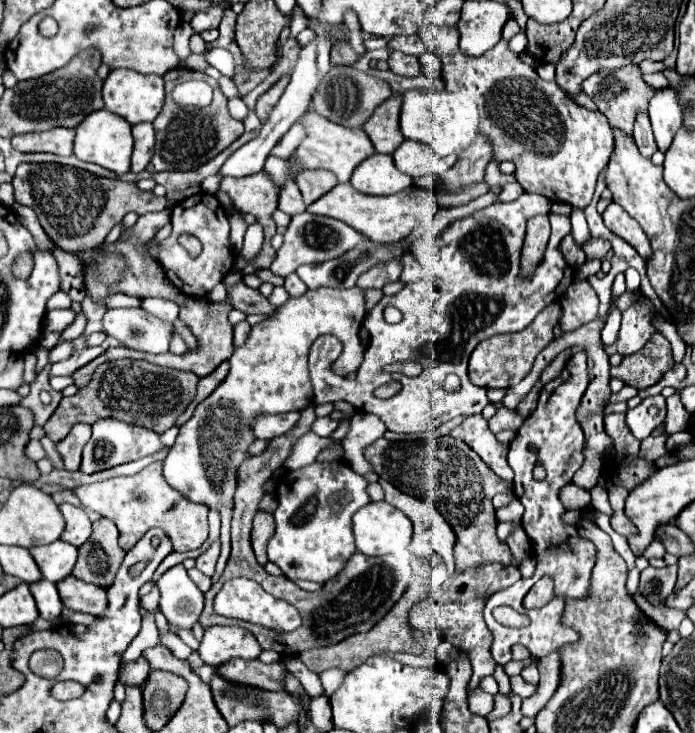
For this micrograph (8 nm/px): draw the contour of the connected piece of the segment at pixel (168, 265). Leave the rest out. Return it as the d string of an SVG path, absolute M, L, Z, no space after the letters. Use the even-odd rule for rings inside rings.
M198 192L198 194L178 202L174 206L174 210L172 210L172 234L166 240L162 240L162 242L152 238L144 246L146 246L146 252L164 270L166 278L178 290L182 290L182 294L194 296L194 298L204 298L206 294L210 294L210 290L218 282L222 282L226 278L226 274L234 268L234 258L236 258L232 248L230 248L230 224L228 224L226 210L216 200L216 196L206 194L206 192ZM182 232L194 234L202 242L202 252L198 256L190 256L178 244L178 236Z

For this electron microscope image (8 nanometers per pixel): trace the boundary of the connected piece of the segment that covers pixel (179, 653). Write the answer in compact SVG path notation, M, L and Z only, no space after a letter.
M166 632L164 636L160 636L160 644L164 644L176 658L180 658L180 660L186 660L194 650L190 648L190 646L186 646L176 634L172 634L172 632Z

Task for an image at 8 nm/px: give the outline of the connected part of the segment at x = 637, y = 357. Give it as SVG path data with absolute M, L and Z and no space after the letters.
M652 334L648 346L640 350L640 354L628 354L628 358L622 360L620 366L614 366L610 370L612 378L624 380L628 386L634 386L638 390L656 384L664 372L668 372L674 366L670 342L662 334Z

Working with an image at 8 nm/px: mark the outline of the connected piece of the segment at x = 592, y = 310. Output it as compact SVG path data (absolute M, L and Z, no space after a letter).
M574 280L560 300L562 330L572 330L588 324L598 314L598 296L588 280Z

